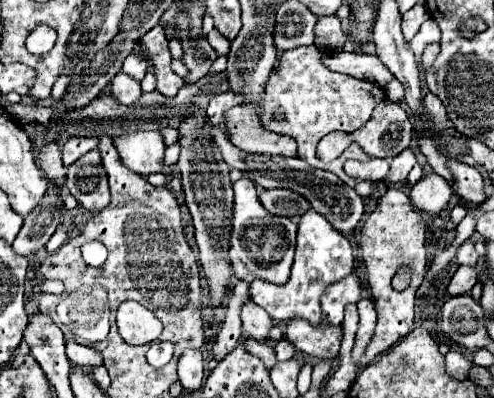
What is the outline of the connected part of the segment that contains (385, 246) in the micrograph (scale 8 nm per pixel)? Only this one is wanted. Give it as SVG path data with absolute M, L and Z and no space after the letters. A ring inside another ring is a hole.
M390 187L376 203L376 209L368 215L360 229L360 249L362 249L362 259L368 269L368 281L370 281L370 291L376 303L378 311L378 325L374 331L374 337L366 349L366 355L362 357L362 365L366 367L368 363L374 361L374 355L380 355L388 351L396 341L400 341L404 335L412 331L412 321L414 321L414 293L420 287L424 275L426 275L426 221L424 215L410 205L410 197L400 191ZM410 265L412 267L412 283L406 291L394 291L390 281L396 273L398 267Z

